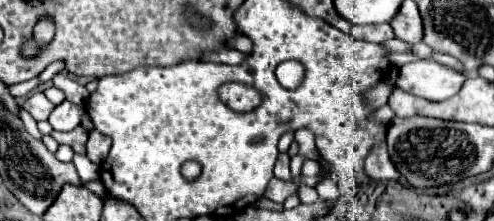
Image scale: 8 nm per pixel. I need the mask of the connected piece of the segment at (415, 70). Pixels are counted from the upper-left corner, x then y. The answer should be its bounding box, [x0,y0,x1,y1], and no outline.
[395,60,467,102]

